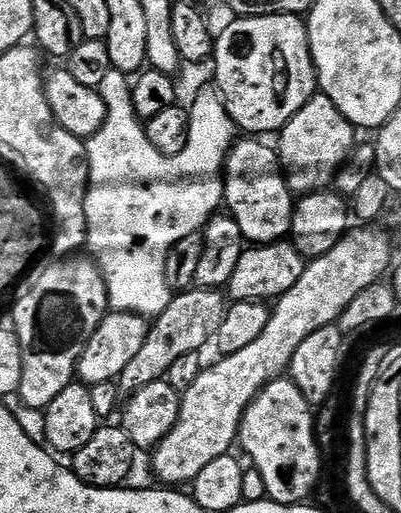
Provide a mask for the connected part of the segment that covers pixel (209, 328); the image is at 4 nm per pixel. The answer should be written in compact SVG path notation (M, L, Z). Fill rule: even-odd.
M191 287L180 295L172 296L169 307L150 322L147 338L134 359L125 367L125 371L117 378L117 384L124 394L136 393L154 381L166 378L169 367L181 359L181 355L199 353L202 345L211 345L215 332L221 327L223 317L227 313L228 302L218 288Z

